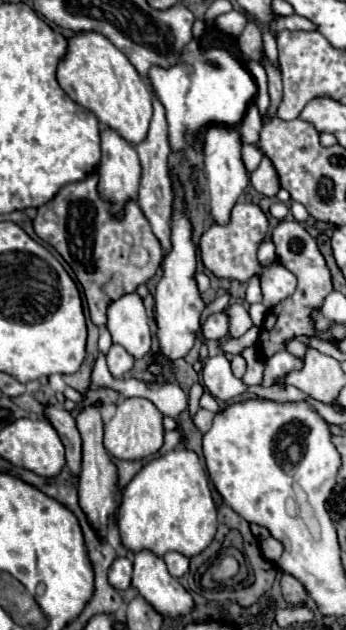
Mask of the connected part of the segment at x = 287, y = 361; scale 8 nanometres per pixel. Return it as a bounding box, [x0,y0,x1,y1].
[263,351,301,387]

